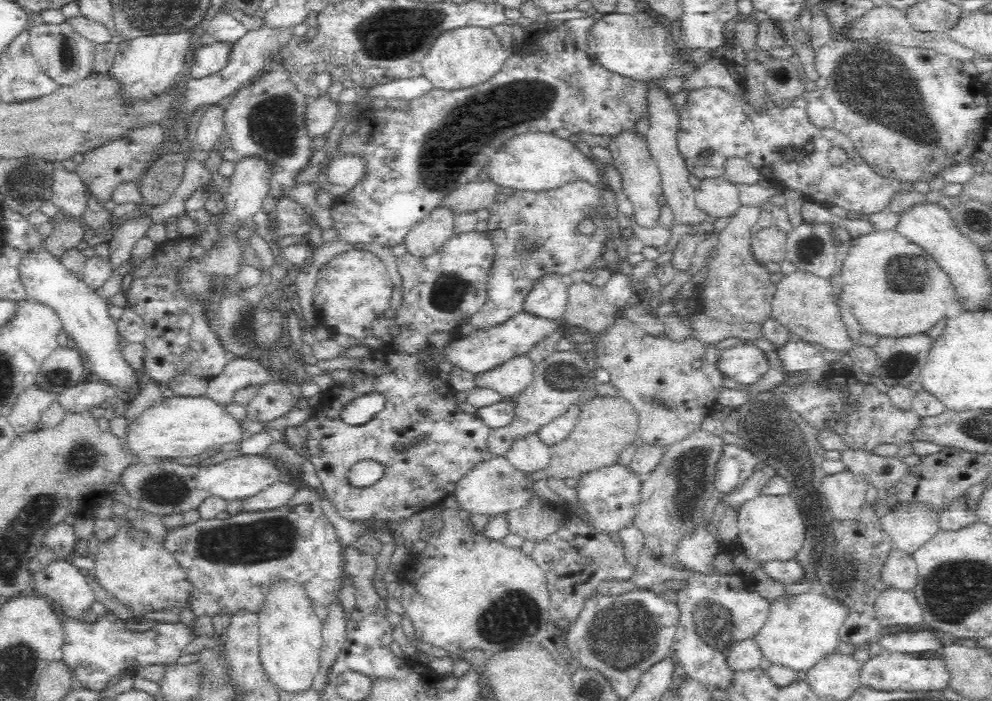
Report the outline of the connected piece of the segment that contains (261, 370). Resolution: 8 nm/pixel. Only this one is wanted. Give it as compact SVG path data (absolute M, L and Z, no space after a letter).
M230 357L220 374L209 378L204 396L226 408L235 402L235 392L241 388L267 382L269 371L268 365L260 359Z

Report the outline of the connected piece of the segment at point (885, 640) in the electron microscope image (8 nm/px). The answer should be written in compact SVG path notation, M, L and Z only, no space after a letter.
M928 630L918 632L894 632L885 636L878 635L876 641L881 648L900 653L918 654L918 652L936 652L942 646L934 640L934 634Z

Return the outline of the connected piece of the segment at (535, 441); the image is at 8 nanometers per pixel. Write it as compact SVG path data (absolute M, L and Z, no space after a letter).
M532 432L516 436L504 455L518 470L536 473L548 466L550 449Z

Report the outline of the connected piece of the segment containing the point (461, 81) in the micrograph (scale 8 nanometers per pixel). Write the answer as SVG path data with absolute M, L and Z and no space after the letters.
M462 26L444 30L431 42L430 50L422 58L423 75L436 89L454 90L474 86L492 78L510 55L491 28Z

